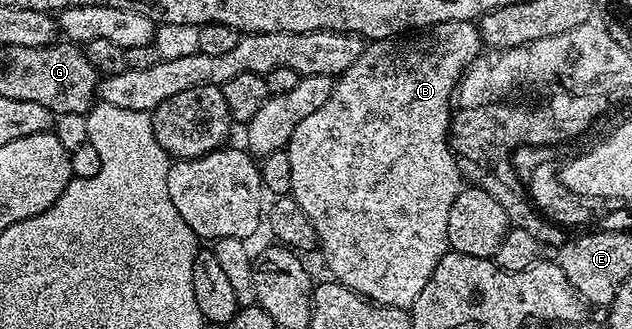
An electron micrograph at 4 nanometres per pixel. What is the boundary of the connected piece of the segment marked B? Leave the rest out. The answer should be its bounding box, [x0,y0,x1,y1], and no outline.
[286,21,485,310]

